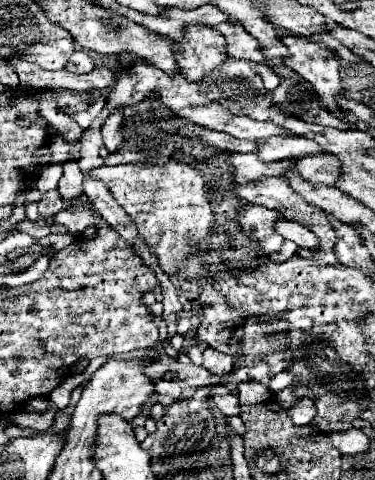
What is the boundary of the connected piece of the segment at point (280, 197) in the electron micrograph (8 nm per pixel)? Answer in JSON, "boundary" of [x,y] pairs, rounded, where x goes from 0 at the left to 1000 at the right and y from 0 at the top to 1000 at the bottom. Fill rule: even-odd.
{"boundary":[[[709,369],[688,381],[667,381],[656,390],[629,390],[629,398],[645,415],[656,415],[672,427],[699,427],[699,431],[715,431],[715,435],[736,435],[757,448],[757,456],[779,456],[779,460],[795,460],[795,465],[816,469],[832,485],[848,490],[853,519],[859,523],[885,523],[885,515],[896,506],[896,481],[885,477],[885,469],[875,460],[875,444],[864,444],[853,431],[811,419],[800,402],[789,402],[784,394],[776,394],[773,377],[763,369]]]}

